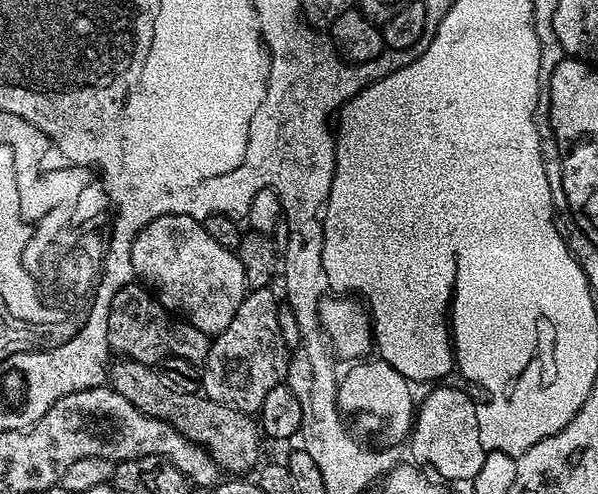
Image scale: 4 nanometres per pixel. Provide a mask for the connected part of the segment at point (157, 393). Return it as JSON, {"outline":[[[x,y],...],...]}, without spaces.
{"outline":[[[124,357],[114,361],[108,366],[108,385],[110,389],[120,392],[120,396],[124,396],[128,404],[136,404],[140,412],[156,420],[164,420],[172,428],[176,428],[180,436],[205,448],[223,471],[231,470],[231,475],[249,475],[249,470],[253,471],[259,465],[258,457],[262,454],[264,438],[260,433],[259,423],[247,411],[213,402],[202,392],[180,392],[172,388],[168,380],[164,380],[161,369],[145,366],[143,362]]]}

